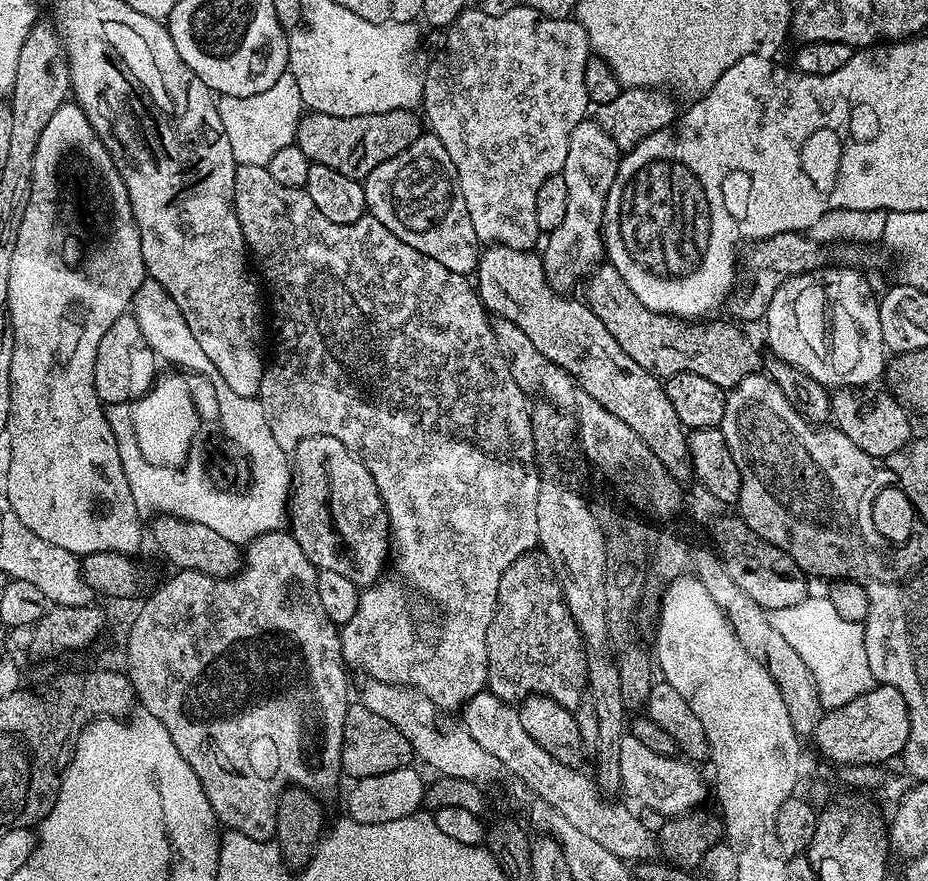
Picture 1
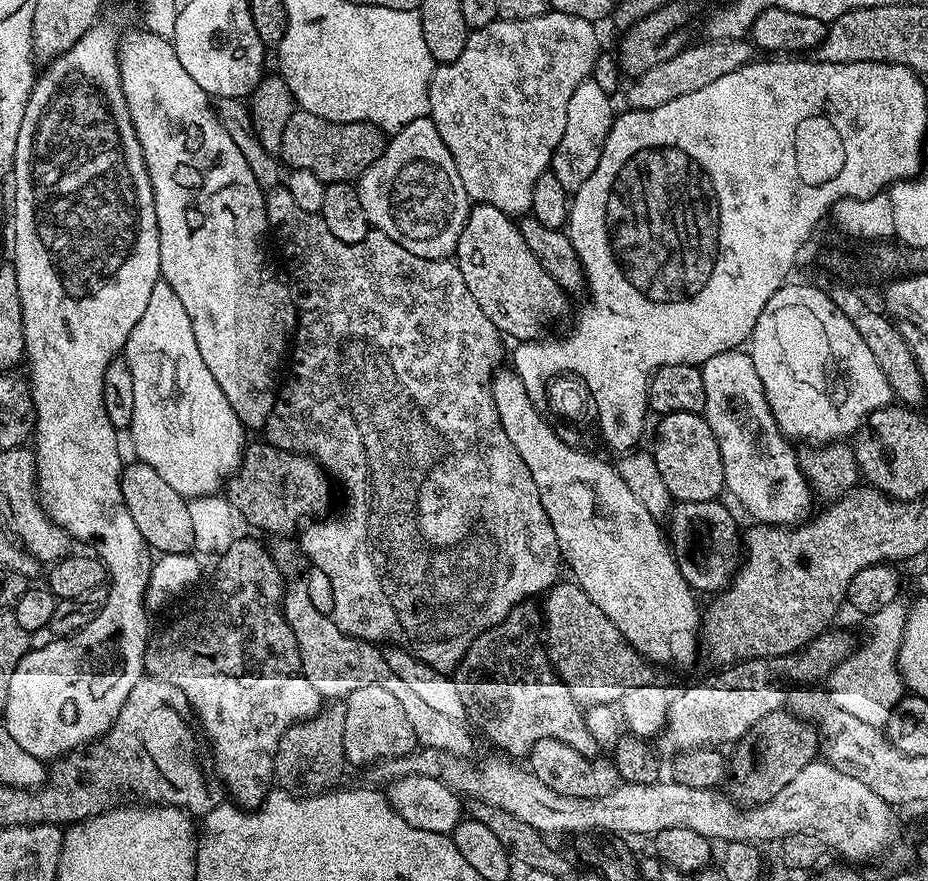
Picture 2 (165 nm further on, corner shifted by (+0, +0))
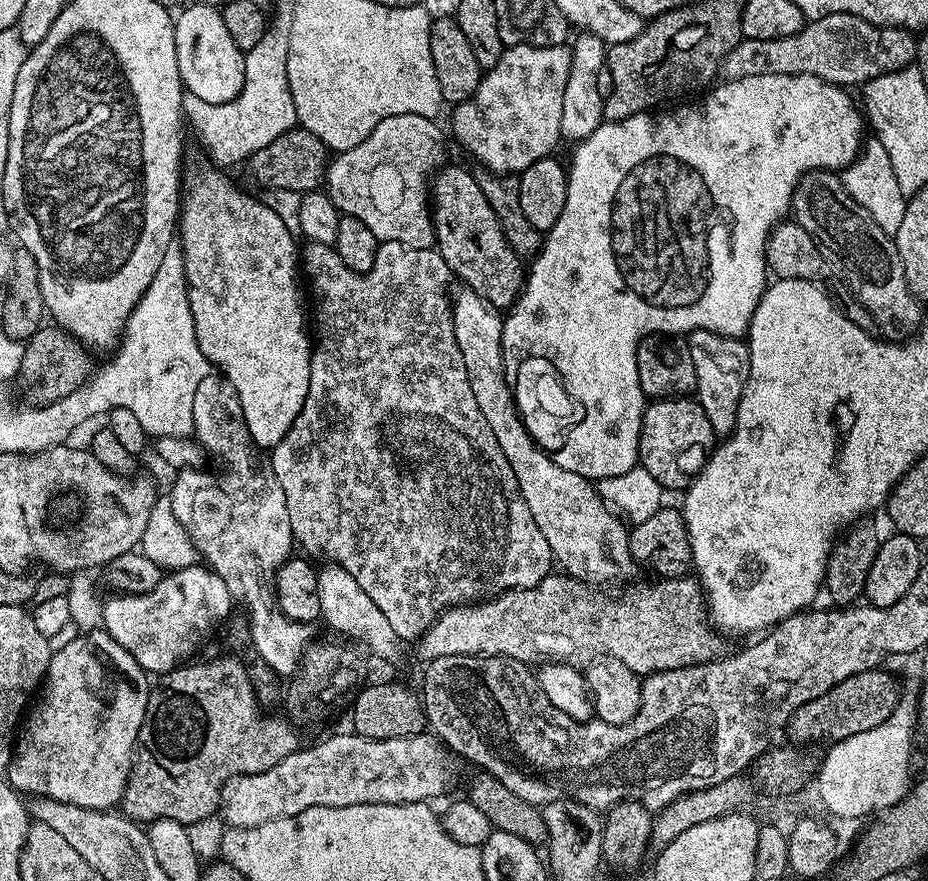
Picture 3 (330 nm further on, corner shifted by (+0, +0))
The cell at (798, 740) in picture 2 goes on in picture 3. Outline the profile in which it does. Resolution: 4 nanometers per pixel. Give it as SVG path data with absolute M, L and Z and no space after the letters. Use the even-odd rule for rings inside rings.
M880 666L868 668L862 674L854 674L830 686L826 694L810 698L806 706L798 706L796 713L788 719L787 739L797 746L831 746L854 734L862 734L862 730L874 730L874 726L882 726L882 722L894 714L901 695L901 681L893 673Z

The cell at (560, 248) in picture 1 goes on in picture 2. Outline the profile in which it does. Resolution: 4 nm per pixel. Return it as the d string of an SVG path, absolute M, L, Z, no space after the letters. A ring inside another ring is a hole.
M591 78L583 80L570 97L570 106L566 106L566 130L562 130L562 142L558 142L550 165L550 170L556 175L558 182L566 186L569 194L575 194L598 166L598 158L612 129L612 100L610 93L602 90L598 82Z

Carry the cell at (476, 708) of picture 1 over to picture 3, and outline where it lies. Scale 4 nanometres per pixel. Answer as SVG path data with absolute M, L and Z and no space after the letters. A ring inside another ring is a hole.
M331 562L325 563L323 566L325 568L321 567L316 573L320 620L328 623L336 631L333 633L344 638L355 638L369 653L372 651L378 659L398 659L399 646L401 647L398 637L394 634L390 621L386 619L386 614L382 614L382 610L378 610L378 606L374 606L370 594L366 594L366 590L362 590L362 586L358 586L358 582L354 582L354 578L350 574L346 574L344 568L339 568L337 564Z

